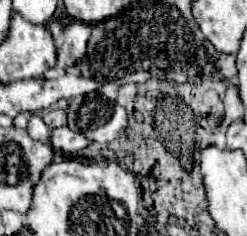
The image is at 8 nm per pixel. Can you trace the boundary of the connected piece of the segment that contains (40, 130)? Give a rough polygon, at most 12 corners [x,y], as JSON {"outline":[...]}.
{"outline":[[30,114],[26,132],[30,138],[48,142],[50,128],[40,116]]}

